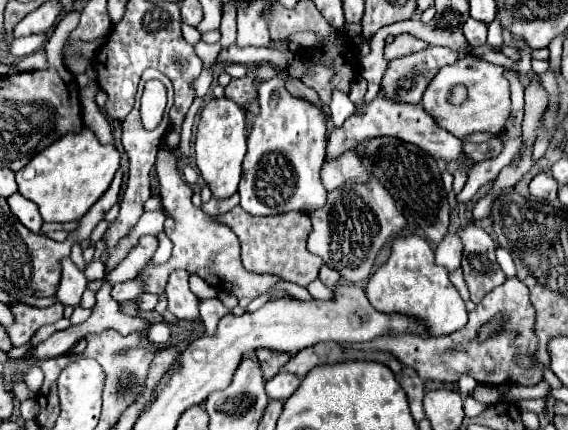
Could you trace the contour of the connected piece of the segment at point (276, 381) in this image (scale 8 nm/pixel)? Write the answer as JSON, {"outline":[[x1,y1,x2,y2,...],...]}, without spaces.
{"outline":[[283,371,283,373,277,373,273,379,267,381,265,391,267,391,269,399,285,401,285,399,289,399,289,397,297,391,299,383,301,383,301,381,299,381,297,377,293,377,293,375,289,375,289,373]]}

